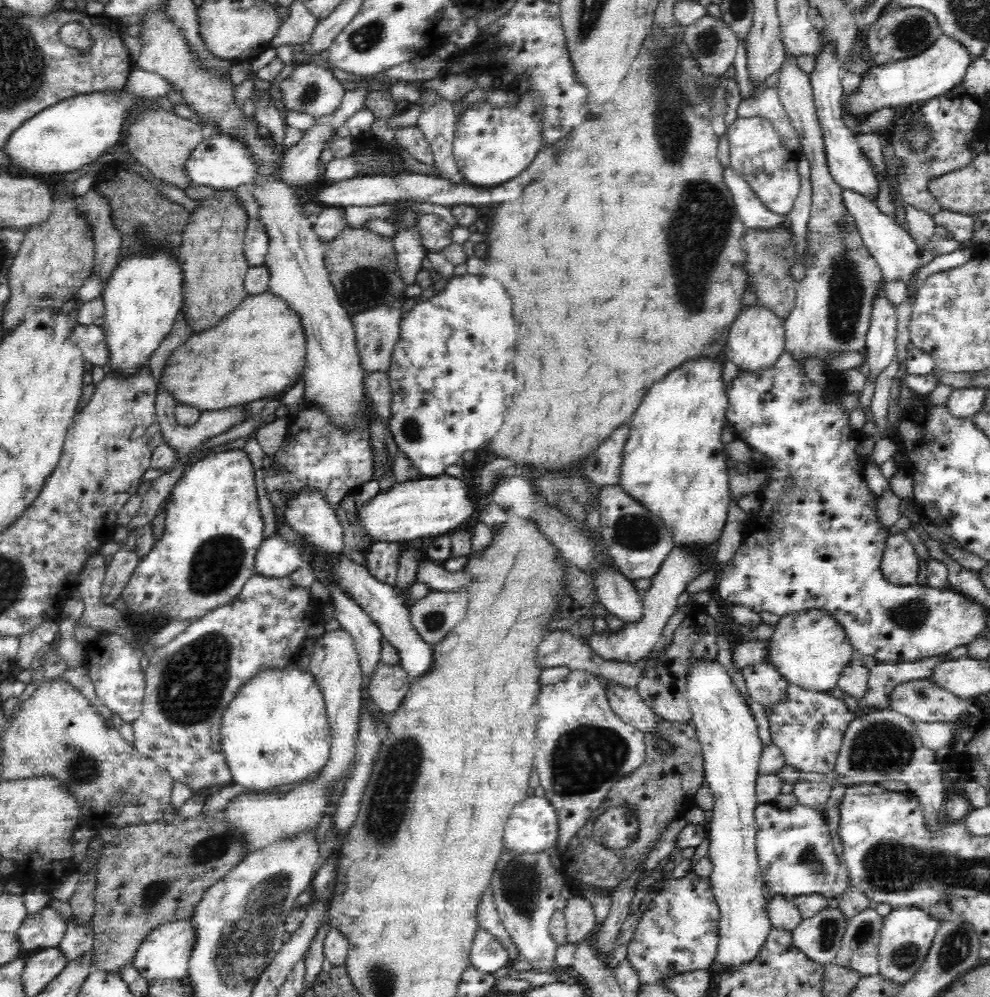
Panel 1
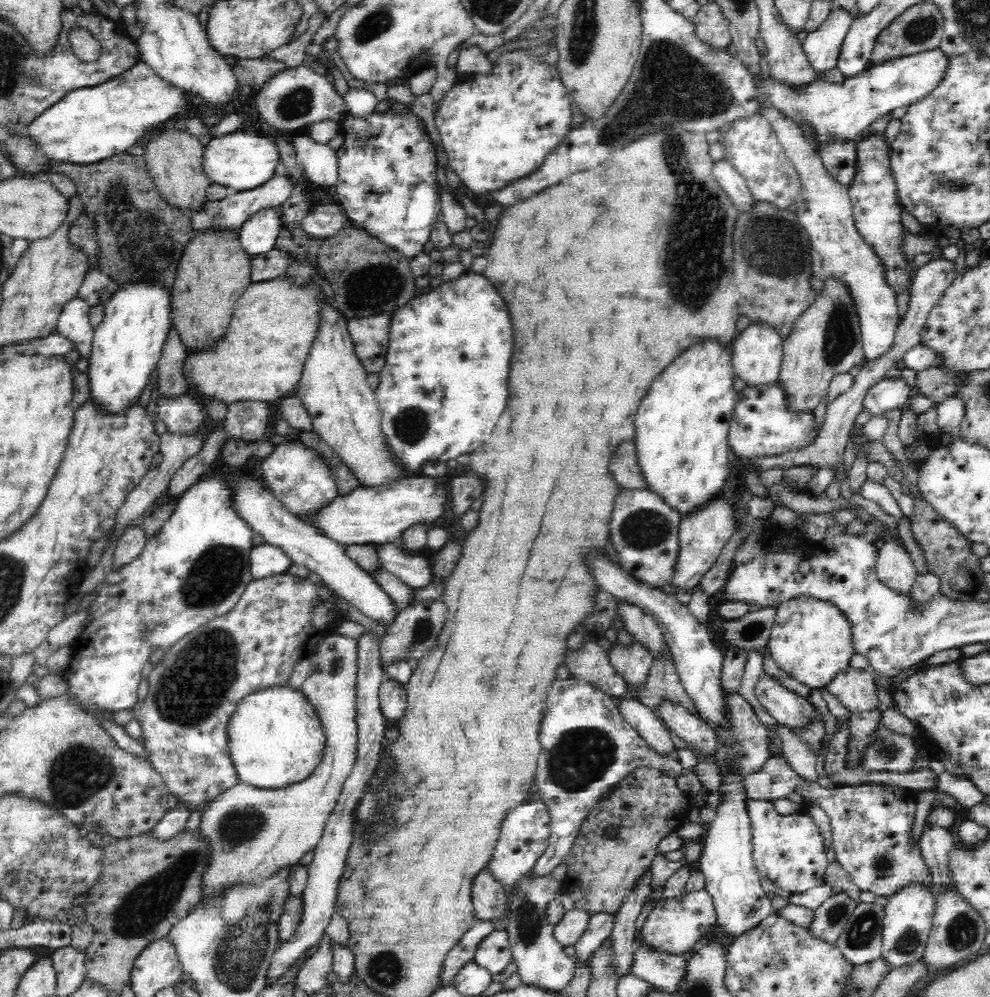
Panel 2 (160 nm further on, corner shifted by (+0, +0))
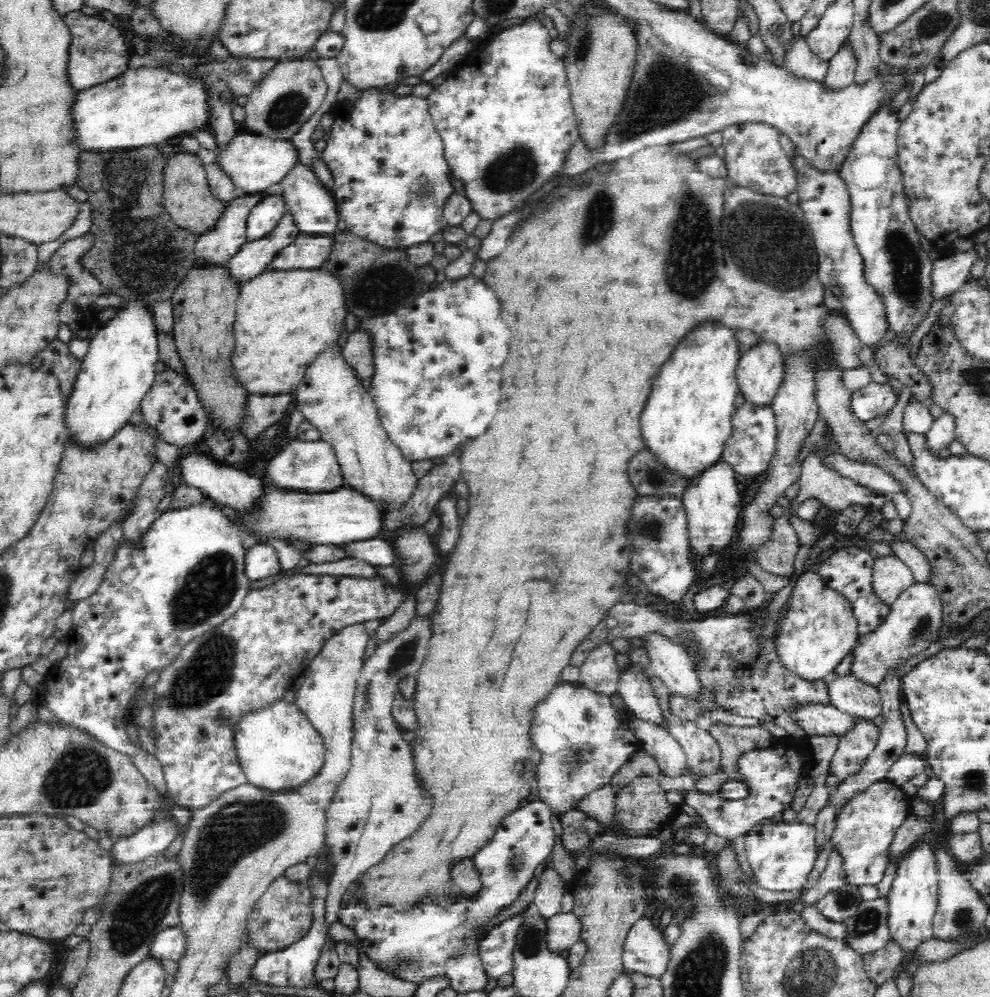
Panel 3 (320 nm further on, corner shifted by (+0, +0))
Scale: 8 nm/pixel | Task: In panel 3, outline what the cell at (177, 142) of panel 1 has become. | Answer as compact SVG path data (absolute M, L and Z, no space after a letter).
M185 151L176 154L176 156L170 156L168 162L165 162L163 170L164 208L171 216L172 223L183 231L192 233L196 240L200 235L211 231L216 226L226 208L226 203L218 200L211 193L204 172L202 163L198 160L198 155L194 156L194 154L188 154Z

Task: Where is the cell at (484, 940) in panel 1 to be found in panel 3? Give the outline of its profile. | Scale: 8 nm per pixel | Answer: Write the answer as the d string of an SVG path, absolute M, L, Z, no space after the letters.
M524 910L523 912L518 912L518 915L512 916L510 919L503 921L500 925L497 925L494 929L491 929L488 934L479 942L479 955L481 956L482 966L486 971L486 975L488 975L489 979L497 979L499 976L504 976L505 974L512 973L514 968L513 965L513 952L516 946L516 936L518 936L518 932L521 930L521 926L525 922L525 913L527 912Z

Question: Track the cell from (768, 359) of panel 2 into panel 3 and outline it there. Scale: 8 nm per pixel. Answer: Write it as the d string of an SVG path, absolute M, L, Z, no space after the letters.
M771 342L746 350L736 368L738 392L756 407L771 406L784 380L784 356Z

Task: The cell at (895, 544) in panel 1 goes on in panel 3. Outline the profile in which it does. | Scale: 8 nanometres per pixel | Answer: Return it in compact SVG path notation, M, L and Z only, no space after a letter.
M895 555L875 559L872 589L884 604L890 606L906 589L913 586L911 569Z

